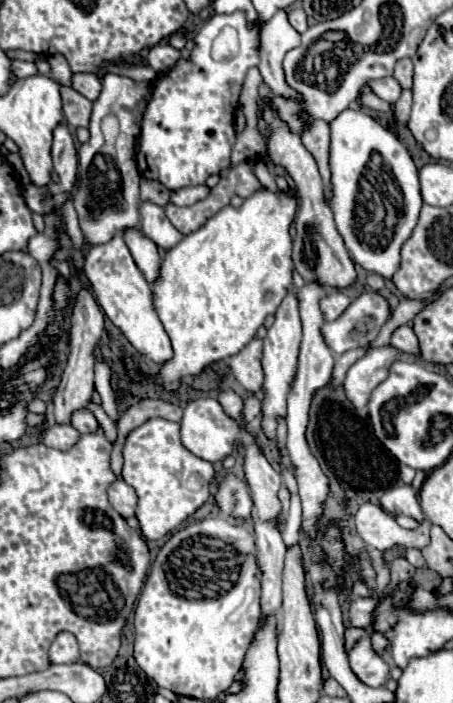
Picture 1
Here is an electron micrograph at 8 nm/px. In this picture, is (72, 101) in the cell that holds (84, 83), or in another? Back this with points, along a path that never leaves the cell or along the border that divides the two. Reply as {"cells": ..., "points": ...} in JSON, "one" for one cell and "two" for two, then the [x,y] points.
{"cells":"two","points":[[71,87],[75,89],[75,91],[81,93],[81,95],[84,95],[87,99],[89,99],[89,101],[93,102]]}

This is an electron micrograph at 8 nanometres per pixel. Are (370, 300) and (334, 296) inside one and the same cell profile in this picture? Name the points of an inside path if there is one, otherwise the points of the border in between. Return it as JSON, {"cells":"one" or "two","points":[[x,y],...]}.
{"cells":"two","points":[[326,322],[331,322],[335,321],[335,319],[338,319],[345,312],[345,309],[349,307],[352,301]]}

